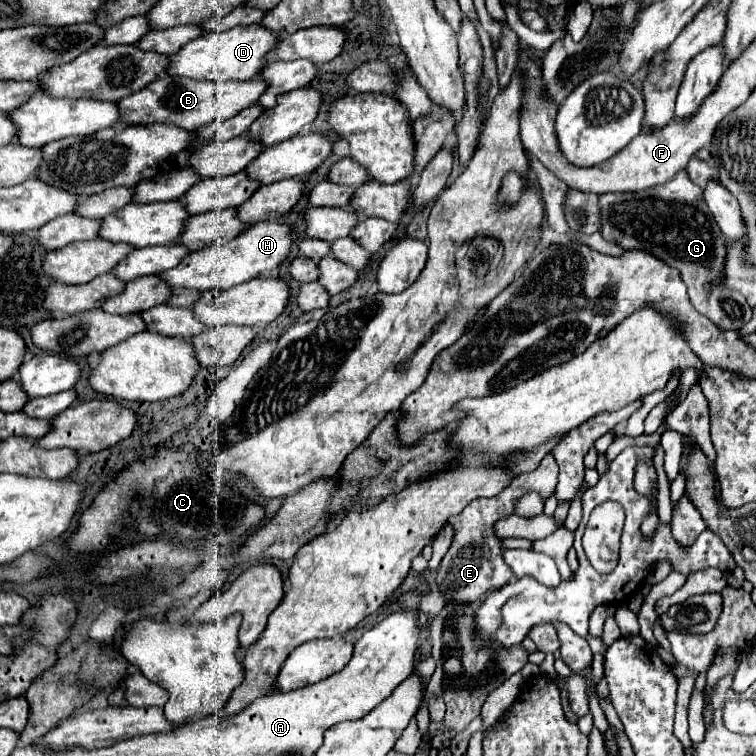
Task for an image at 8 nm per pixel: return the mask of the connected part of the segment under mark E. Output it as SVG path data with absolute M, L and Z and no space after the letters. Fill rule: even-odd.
M547 454L541 460L537 470L515 478L503 492L499 492L493 498L473 500L459 516L453 516L449 520L455 530L455 538L453 538L449 552L443 556L441 566L437 568L437 576L435 576L437 588L447 604L451 604L451 602L473 604L489 590L501 588L503 584L507 584L511 580L513 572L511 572L511 568L507 568L507 564L503 560L503 544L501 544L503 538L499 538L495 534L493 526L495 526L495 522L511 516L515 512L515 500L527 492L539 492L539 496L543 496L543 500L547 500L555 492L557 474L559 474L557 462L551 454Z

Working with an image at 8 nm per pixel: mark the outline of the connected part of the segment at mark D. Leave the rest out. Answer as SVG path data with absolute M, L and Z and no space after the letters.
M261 24L251 26L235 26L227 32L215 34L207 32L201 38L185 44L175 56L171 56L171 64L167 74L171 76L187 76L197 80L249 80L257 76L265 66L265 56L279 44L279 34L271 32Z

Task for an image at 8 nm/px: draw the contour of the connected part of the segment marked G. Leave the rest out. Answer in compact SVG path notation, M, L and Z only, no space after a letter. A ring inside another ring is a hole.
M679 170L667 184L659 184L655 188L647 188L643 192L619 192L619 194L603 194L599 196L599 204L601 204L601 236L605 240L617 242L623 248L631 250L645 250L651 252L653 256L659 256L659 260L667 262L667 266L679 270L683 282L687 284L689 290L689 300L695 306L695 310L703 316L707 316L711 322L715 322L721 330L737 330L741 328L745 322L751 320L751 306L747 304L745 296L735 292L735 290L727 290L721 280L723 280L723 268L725 268L725 258L727 258L727 246L725 246L725 236L723 232L719 232L719 226L715 224L701 188L697 184L691 182L687 170ZM711 284L713 290L705 290L705 286Z

